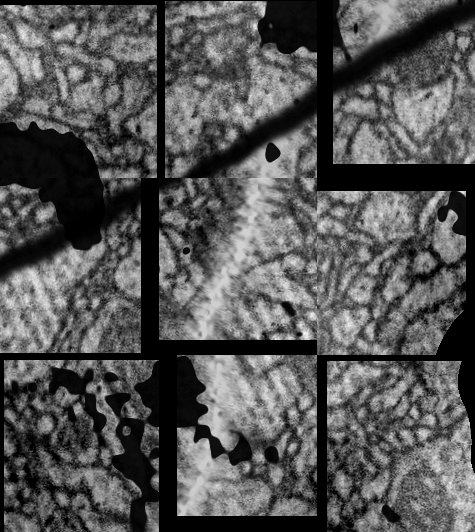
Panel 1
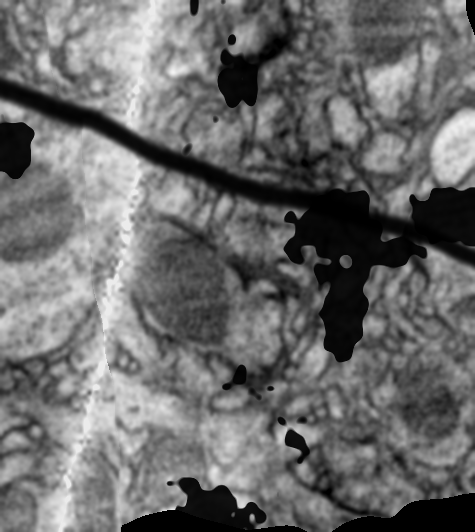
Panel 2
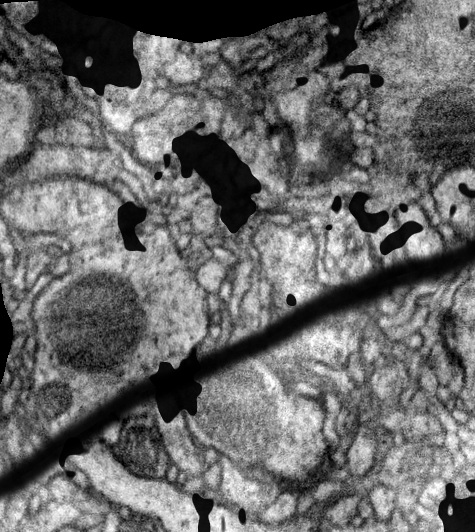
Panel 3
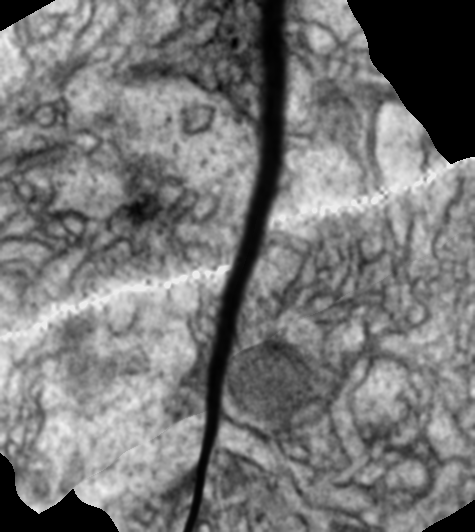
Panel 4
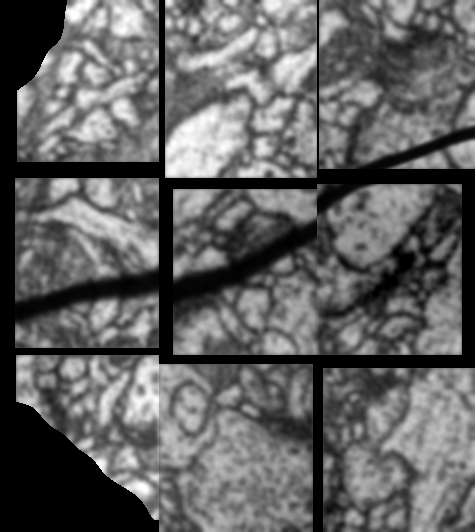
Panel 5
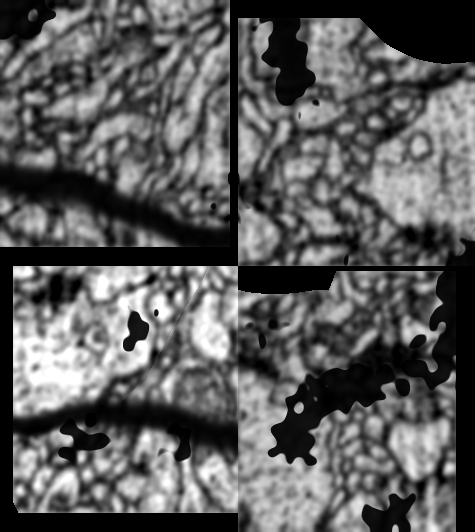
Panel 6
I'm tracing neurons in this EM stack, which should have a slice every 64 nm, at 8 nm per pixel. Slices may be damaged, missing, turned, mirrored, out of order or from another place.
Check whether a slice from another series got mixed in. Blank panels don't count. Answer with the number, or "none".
5

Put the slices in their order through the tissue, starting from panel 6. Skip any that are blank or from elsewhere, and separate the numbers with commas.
6, 4, 1, 2, 3

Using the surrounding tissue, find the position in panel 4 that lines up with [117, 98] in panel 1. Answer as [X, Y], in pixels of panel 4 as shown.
[33, 190]

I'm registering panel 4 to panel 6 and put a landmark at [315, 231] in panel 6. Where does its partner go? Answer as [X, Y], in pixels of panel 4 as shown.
[36, 264]

